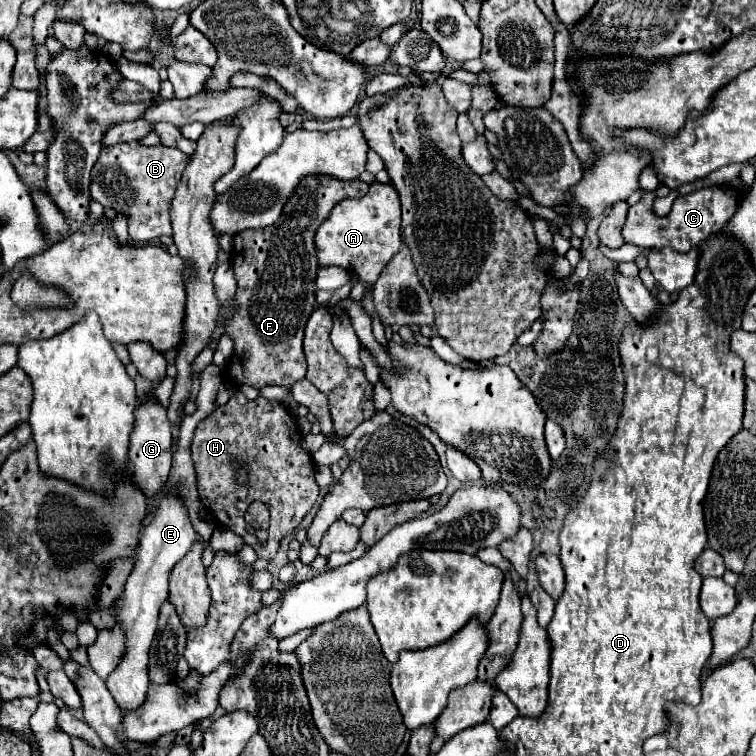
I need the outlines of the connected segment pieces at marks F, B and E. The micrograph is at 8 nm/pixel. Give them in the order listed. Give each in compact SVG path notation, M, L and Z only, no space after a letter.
M308 177L300 181L300 191L286 201L280 221L266 229L246 229L234 235L232 265L238 281L236 301L240 309L226 327L234 339L234 355L230 361L230 379L234 383L250 383L258 389L264 385L280 385L290 389L306 375L306 359L302 351L304 327L316 309L316 247L314 233L328 217L332 207L346 197L366 195L368 183L340 181L334 177Z
M138 141L104 145L96 165L92 167L90 195L100 201L104 207L112 207L118 213L128 215L130 239L138 243L148 243L162 235L170 237L170 203L178 187L178 179L184 173L190 157L178 149L164 145L144 147Z
M170 493L162 501L152 523L140 531L140 547L138 547L136 565L124 587L124 599L122 599L124 603L118 609L120 625L126 633L126 653L118 669L106 681L108 691L112 693L120 709L126 713L136 711L146 699L146 689L150 683L148 681L148 651L156 633L160 605L168 599L168 575L172 567L188 553L188 549L192 547L196 539L202 539L202 537L198 537L198 533L194 531L188 519L188 511L176 493Z

